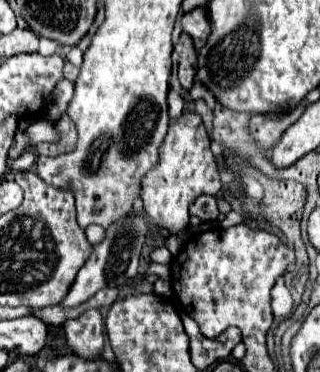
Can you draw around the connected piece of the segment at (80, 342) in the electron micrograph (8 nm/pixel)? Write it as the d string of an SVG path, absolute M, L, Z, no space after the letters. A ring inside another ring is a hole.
M88 310L76 320L68 320L64 324L66 340L72 352L80 356L98 356L104 352L104 336L102 336L102 314L100 310Z

